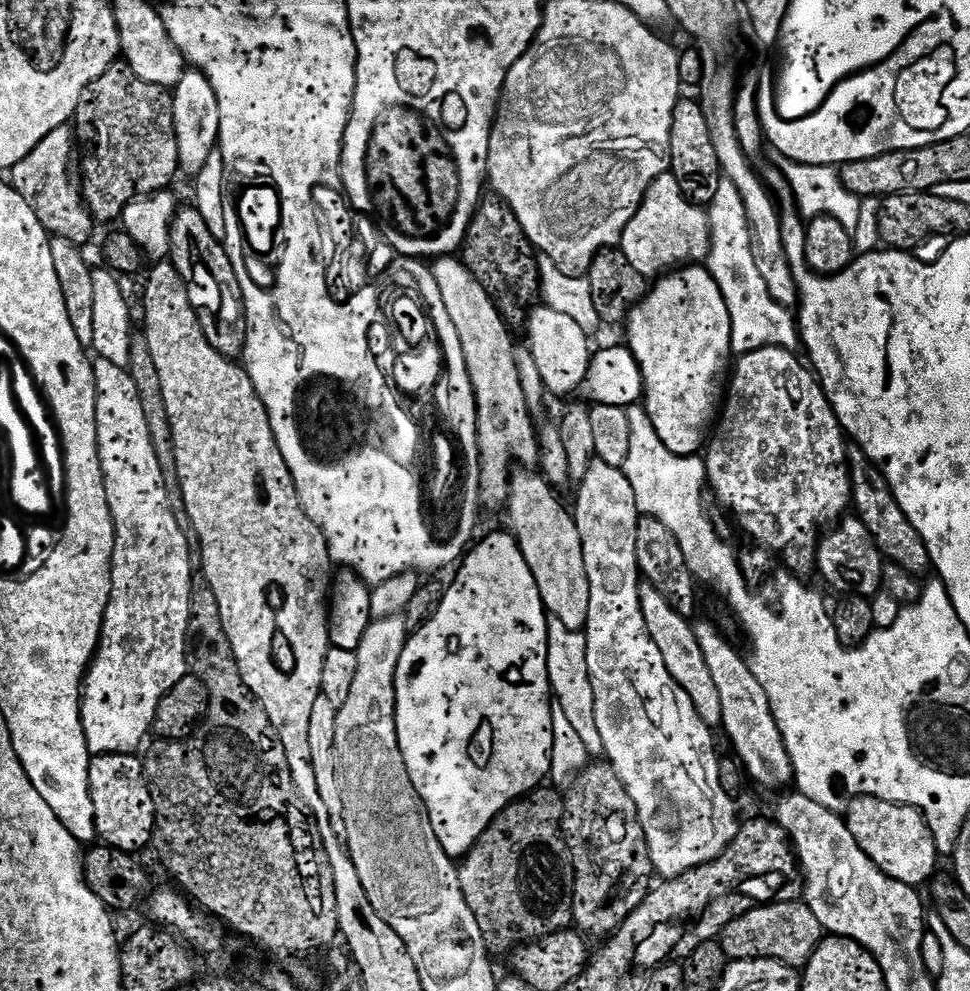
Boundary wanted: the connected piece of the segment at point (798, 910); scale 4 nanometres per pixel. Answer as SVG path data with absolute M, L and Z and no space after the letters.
M791 900L781 904L762 904L759 908L734 918L734 922L730 922L730 926L720 932L718 939L729 960L774 958L786 966L800 970L825 935L824 928L818 918L814 918L808 905Z

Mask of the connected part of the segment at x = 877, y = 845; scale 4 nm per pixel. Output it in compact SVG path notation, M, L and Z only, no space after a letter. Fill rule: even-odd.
M855 796L848 803L848 810L844 812L847 828L858 846L883 873L915 888L924 882L926 884L935 875L940 855L923 813L914 807L873 796Z

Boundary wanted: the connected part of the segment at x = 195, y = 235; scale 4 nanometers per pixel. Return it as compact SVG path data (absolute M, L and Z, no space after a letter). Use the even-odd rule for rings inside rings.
M196 206L181 207L172 219L170 263L188 284L188 297L192 307L206 321L204 333L210 346L214 346L218 354L240 358L244 354L244 339L248 333L244 324L245 289L238 282L237 267L230 262L221 237L212 233L210 225L210 220Z

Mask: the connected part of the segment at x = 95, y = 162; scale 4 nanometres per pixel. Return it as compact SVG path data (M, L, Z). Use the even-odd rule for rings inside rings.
M117 62L113 64L110 70L106 70L106 74L102 74L102 78L98 78L90 87L82 94L82 98L78 102L78 110L74 117L74 131L81 145L88 144L88 161L84 164L84 176L82 172L82 191L84 194L84 203L88 206L88 212L92 216L93 221L108 224L111 220L119 221L124 215L126 206L130 206L130 202L140 199L142 196L153 196L156 192L163 192L171 189L173 186L172 179L178 176L180 172L180 159L178 158L178 138L174 128L174 106L172 105L173 93L162 86L154 86L154 82L142 82L142 78L138 78L138 74L134 74L134 70L130 70L127 64Z

